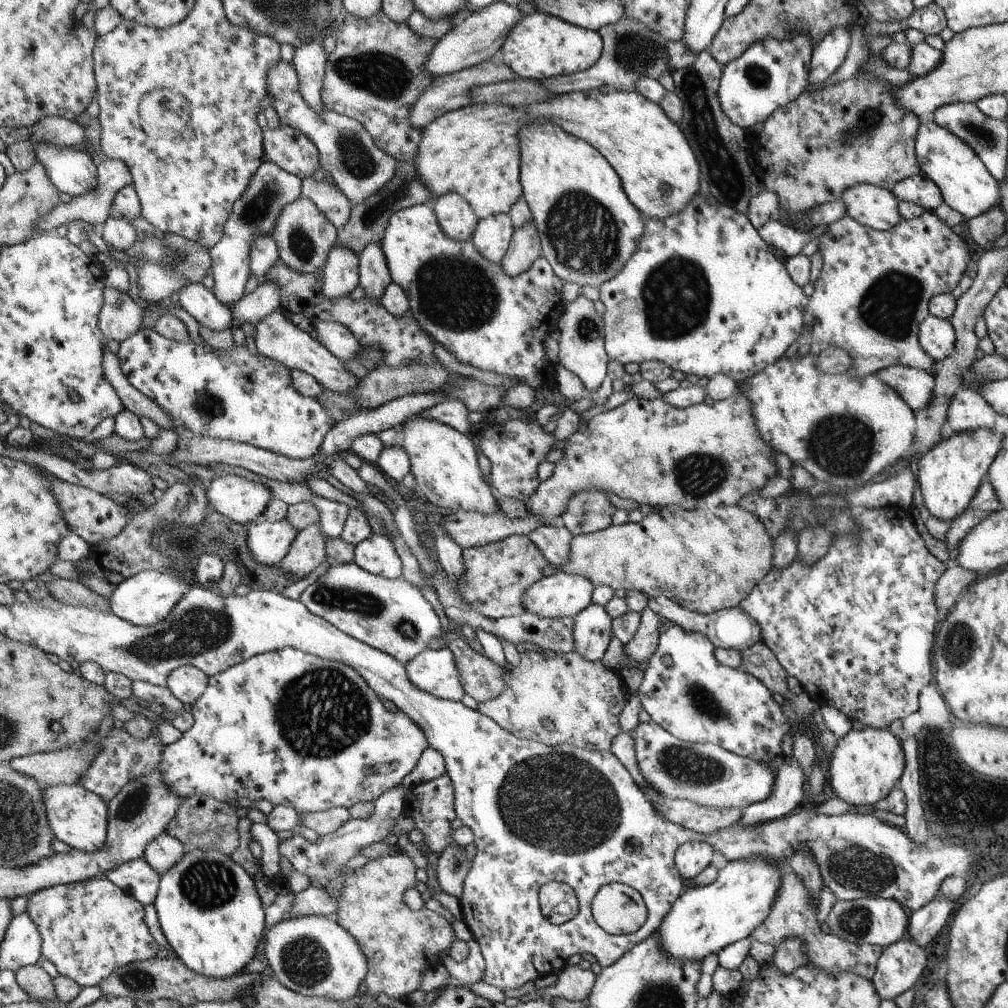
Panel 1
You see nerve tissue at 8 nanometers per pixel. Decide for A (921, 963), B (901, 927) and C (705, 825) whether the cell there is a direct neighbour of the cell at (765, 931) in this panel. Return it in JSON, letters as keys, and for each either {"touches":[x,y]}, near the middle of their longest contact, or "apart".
{"A":{"touches":[877,963]},"B":{"touches":[855,943]},"C":"apart"}

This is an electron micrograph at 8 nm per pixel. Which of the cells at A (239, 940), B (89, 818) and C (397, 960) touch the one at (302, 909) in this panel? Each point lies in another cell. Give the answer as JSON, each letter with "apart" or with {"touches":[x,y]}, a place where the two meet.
{"A":"apart","B":"apart","C":{"touches":[337,907]}}

